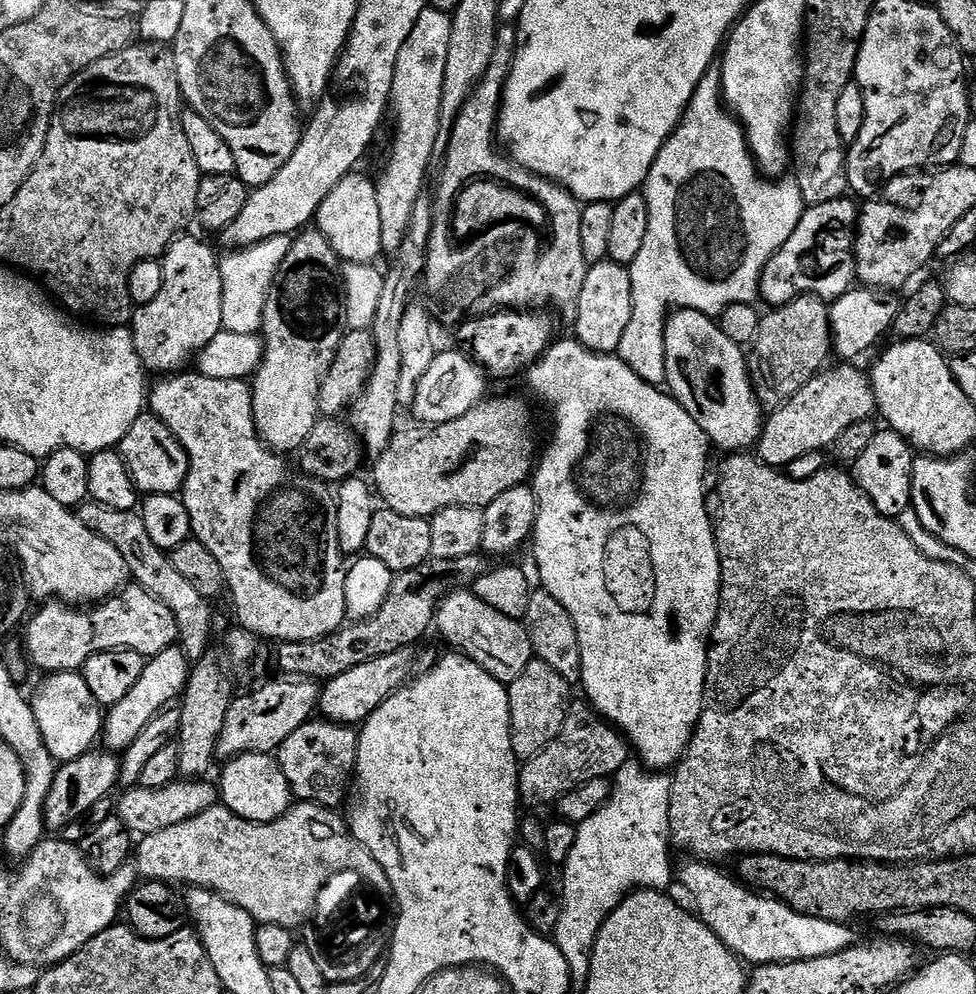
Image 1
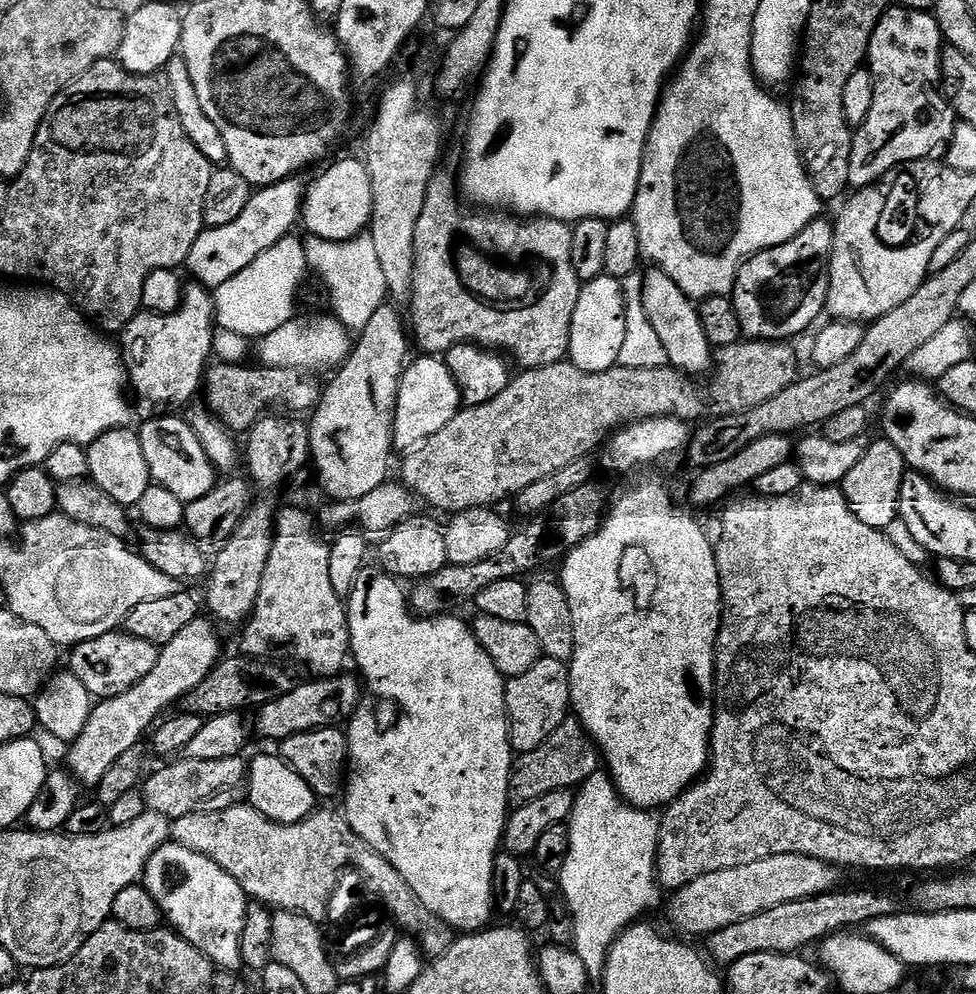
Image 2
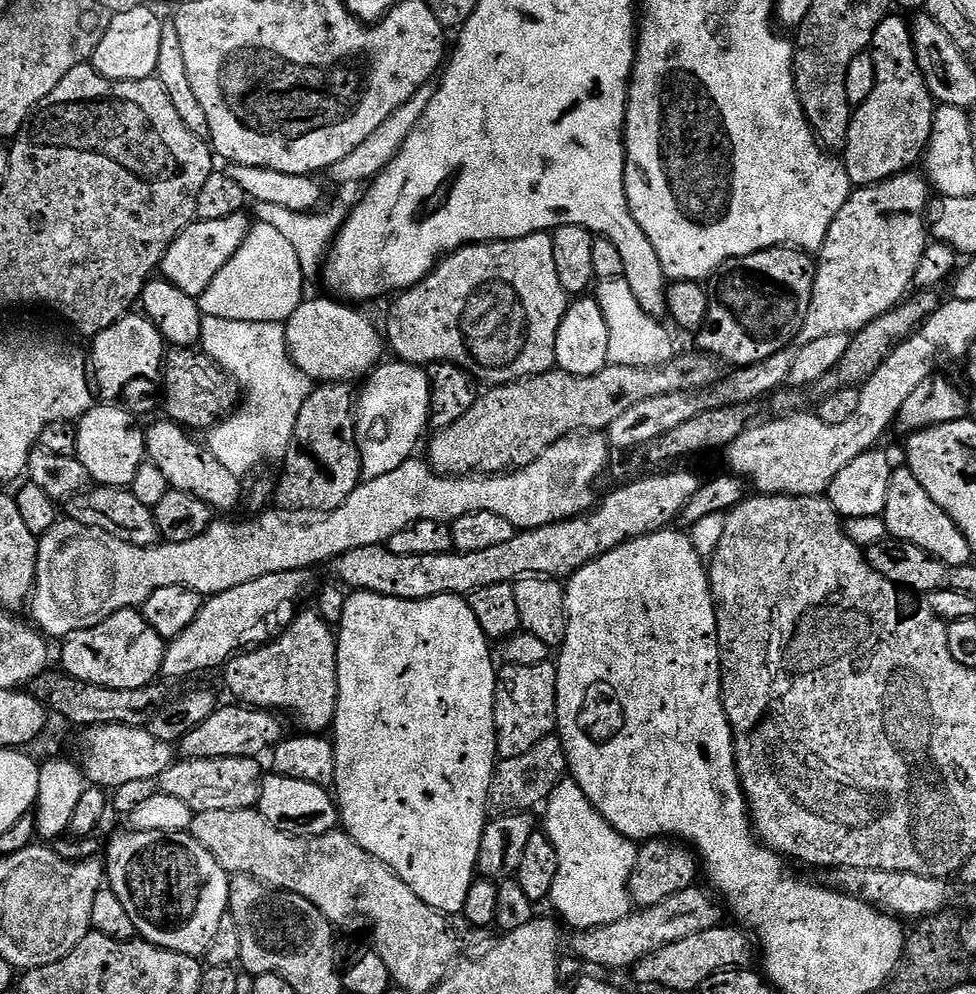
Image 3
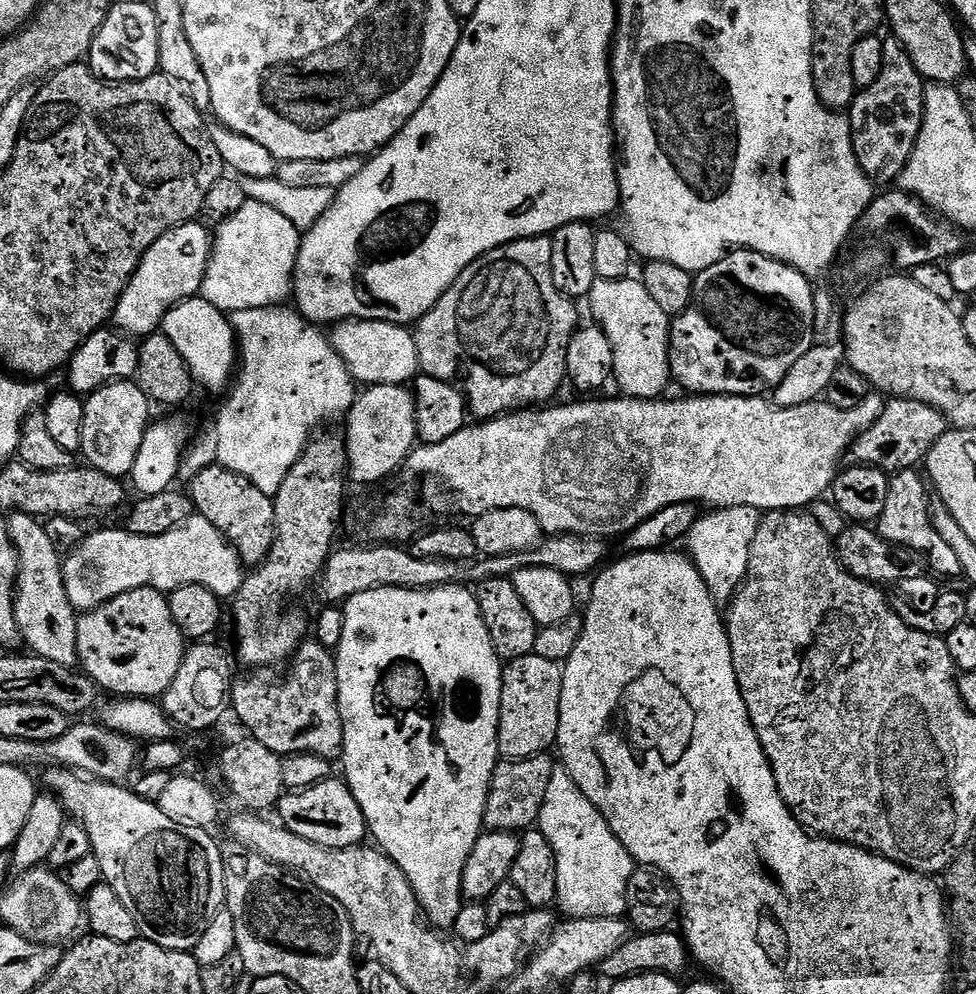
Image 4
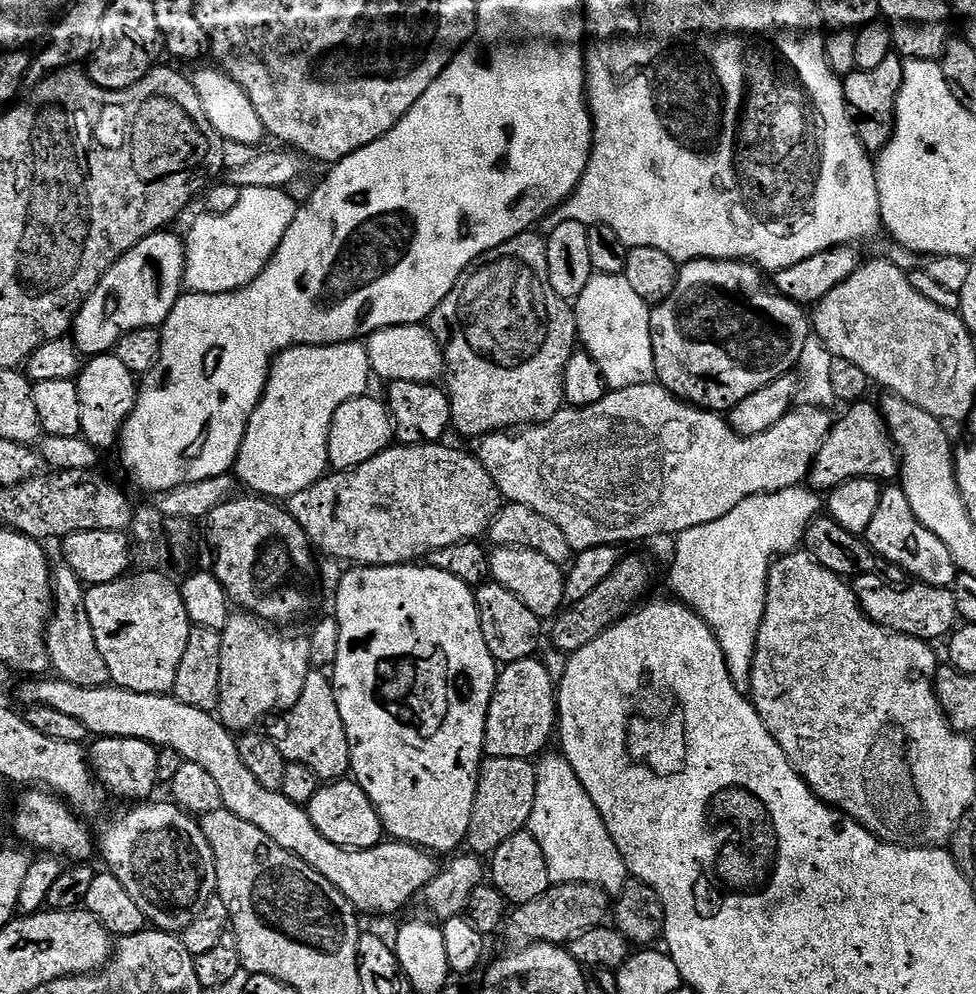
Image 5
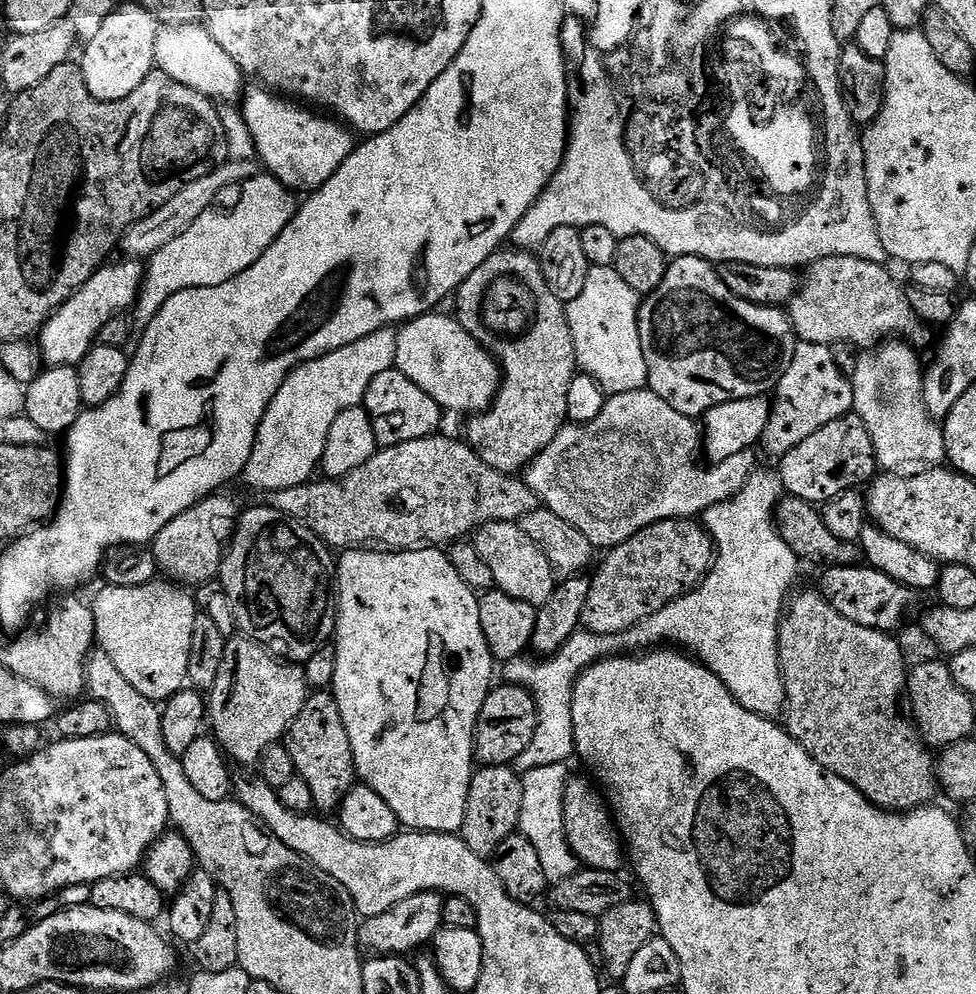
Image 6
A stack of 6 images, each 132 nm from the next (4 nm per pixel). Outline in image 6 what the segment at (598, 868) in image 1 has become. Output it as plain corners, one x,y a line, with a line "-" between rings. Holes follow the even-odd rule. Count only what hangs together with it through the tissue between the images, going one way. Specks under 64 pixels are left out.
568,764
538,766
538,770
530,770
522,776
522,814
518,832
530,838
549,885
562,882
562,878
570,878
570,874
578,871
578,861
568,846
564,829
564,795
570,779
568,770

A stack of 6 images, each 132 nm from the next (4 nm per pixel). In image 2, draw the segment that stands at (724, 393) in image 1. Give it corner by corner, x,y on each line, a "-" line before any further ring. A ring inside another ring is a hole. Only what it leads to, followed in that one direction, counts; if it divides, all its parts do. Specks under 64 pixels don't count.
655,266
649,267
648,273
642,276
642,306
646,310
646,318
650,326
654,326
654,334
658,334
658,342
668,355
668,364
673,368
687,372
693,378
707,373
714,364
714,348
706,338
706,330
700,321
699,307
694,303
693,297
684,293
666,274

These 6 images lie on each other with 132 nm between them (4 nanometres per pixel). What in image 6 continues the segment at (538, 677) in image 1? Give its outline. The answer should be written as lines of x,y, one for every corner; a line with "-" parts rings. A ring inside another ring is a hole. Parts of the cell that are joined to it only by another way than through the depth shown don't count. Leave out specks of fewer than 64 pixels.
501,683
489,692
476,723
476,747
474,760
480,766
508,766
530,746
534,730
538,726
538,714
534,698
525,688
516,684

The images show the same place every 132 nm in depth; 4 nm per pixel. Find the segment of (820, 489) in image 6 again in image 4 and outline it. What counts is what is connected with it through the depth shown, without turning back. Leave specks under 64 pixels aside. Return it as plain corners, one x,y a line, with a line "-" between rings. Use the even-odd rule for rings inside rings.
892,398
885,403
882,414
878,414
875,422
853,442
850,456
856,464
865,464
867,468
880,468
889,474
906,472
923,465
929,450
935,448
949,431
948,419
937,408
917,400

